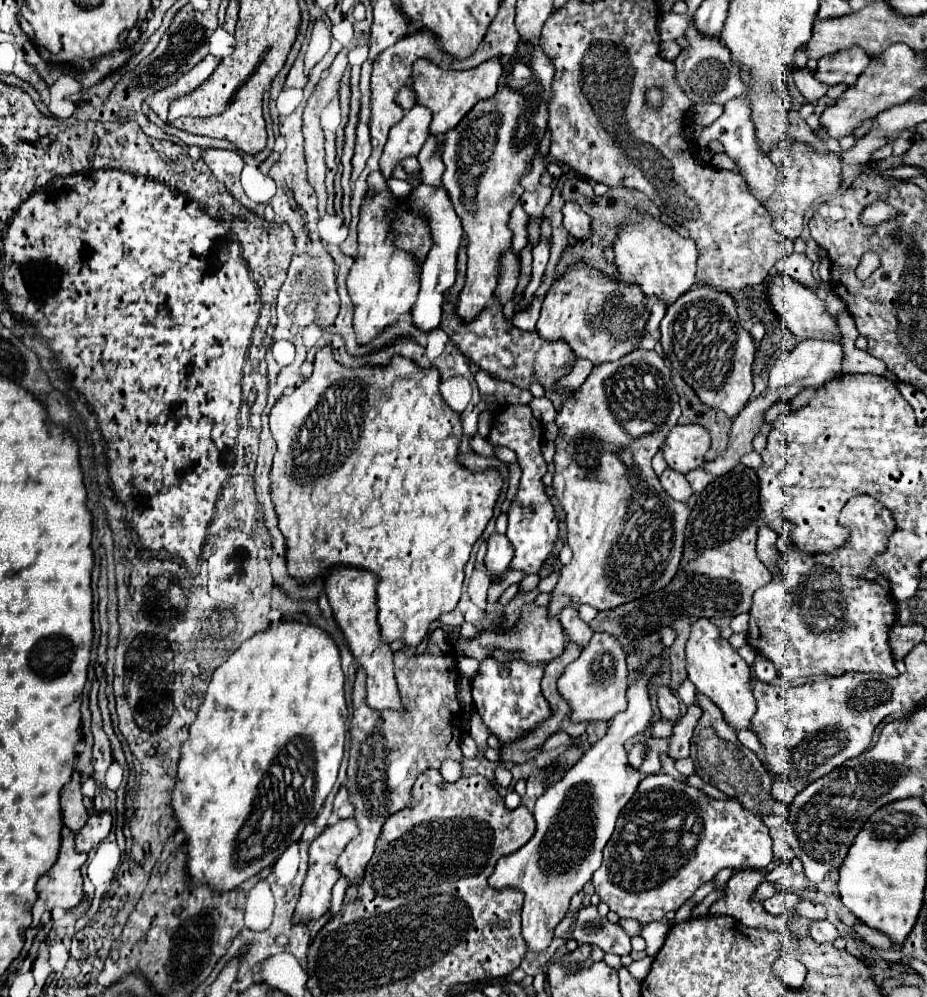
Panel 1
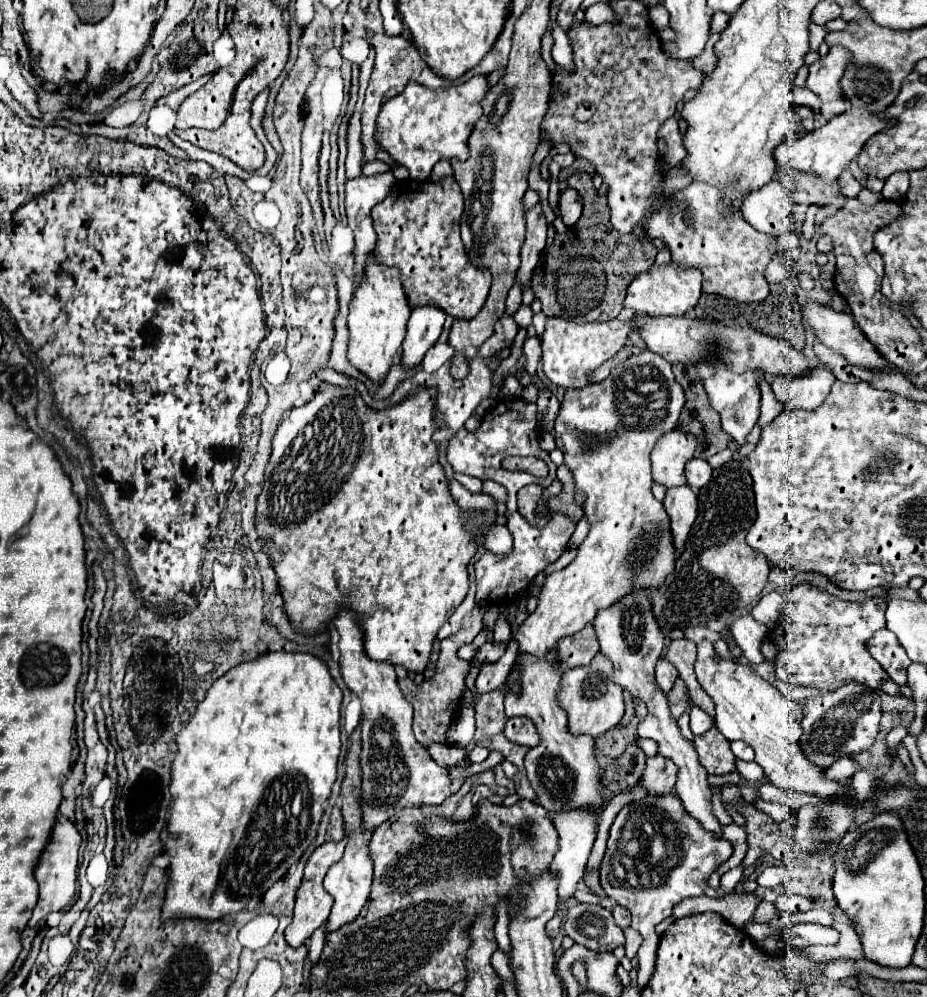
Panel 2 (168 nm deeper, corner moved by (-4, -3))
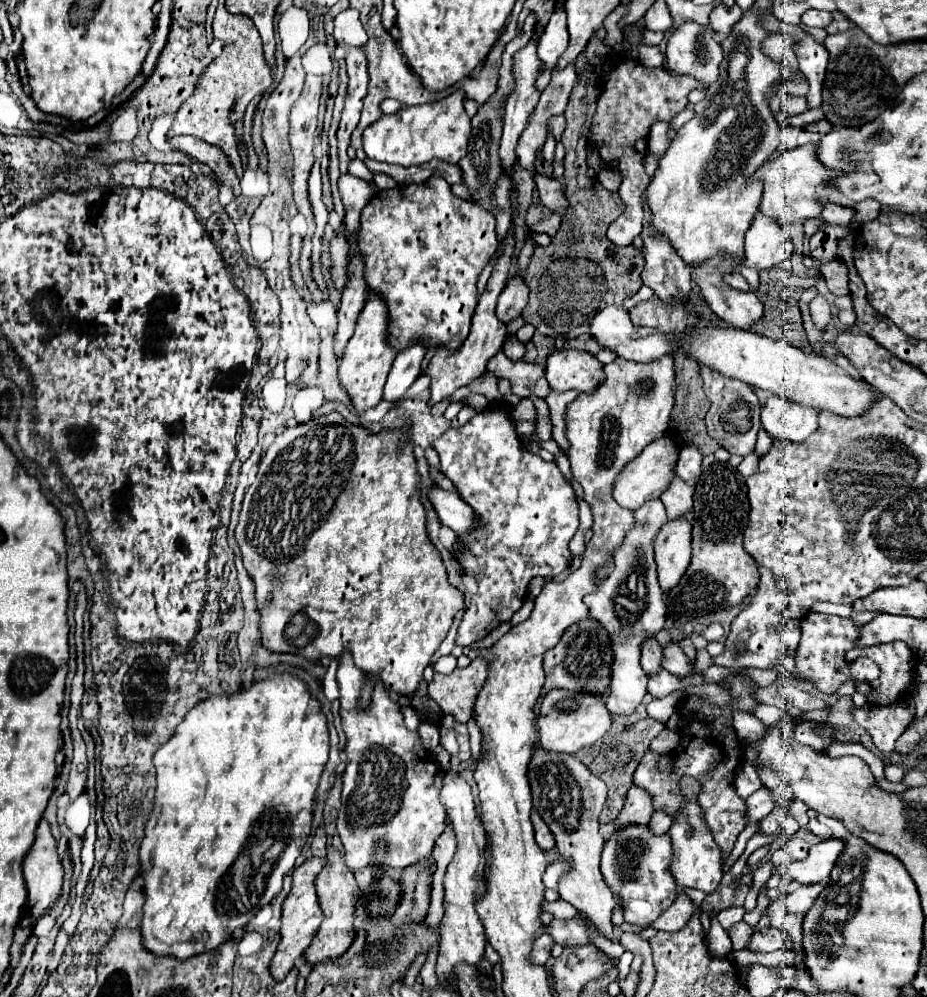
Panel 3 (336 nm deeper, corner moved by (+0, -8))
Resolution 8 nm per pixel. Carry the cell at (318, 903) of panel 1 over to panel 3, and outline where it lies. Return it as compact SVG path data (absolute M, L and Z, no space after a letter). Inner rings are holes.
M311 857L307 859L303 865L299 865L293 873L293 887L291 893L287 895L285 903L283 903L283 919L281 919L281 941L277 947L277 953L271 961L271 975L275 979L283 979L289 969L295 965L297 957L303 955L303 951L309 947L313 935L317 933L317 927L321 925L321 919L325 917L325 913L321 911L319 899L317 899L317 891L315 891L315 879L321 873L321 867L327 863L327 859L321 857Z

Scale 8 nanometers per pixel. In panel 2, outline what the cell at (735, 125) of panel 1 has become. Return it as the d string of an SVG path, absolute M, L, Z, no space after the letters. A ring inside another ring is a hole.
M773 180L769 186L753 190L753 194L745 198L741 214L755 230L779 238L789 234L793 224L793 204L789 198L791 196L781 182Z

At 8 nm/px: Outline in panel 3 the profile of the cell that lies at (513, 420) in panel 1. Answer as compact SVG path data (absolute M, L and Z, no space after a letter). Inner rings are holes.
M495 403L483 413L477 413L463 427L447 429L433 443L441 459L441 471L455 483L461 499L469 503L483 521L475 531L457 537L459 563L461 567L465 567L465 571L475 575L475 581L479 585L458 627L457 645L463 647L479 641L503 621L509 621L513 613L523 605L527 585L533 577L555 577L569 567L571 553L567 549L567 543L571 541L579 525L579 507L575 491L565 481L557 463L547 463L521 445L511 411L511 405Z

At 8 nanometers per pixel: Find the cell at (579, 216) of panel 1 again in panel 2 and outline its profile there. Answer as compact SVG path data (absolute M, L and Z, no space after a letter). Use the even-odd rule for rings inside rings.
M565 188L559 192L559 214L565 226L573 226L577 218L581 216L583 210L583 200L575 188Z

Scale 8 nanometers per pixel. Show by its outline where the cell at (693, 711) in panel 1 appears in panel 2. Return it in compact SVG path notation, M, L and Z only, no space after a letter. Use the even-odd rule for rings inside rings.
M661 754L649 756L639 786L649 796L667 796L675 788L677 782L677 766L663 758Z

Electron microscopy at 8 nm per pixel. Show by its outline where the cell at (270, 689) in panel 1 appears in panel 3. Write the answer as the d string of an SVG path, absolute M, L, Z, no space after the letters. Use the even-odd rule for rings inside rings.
M273 673L263 681L253 683L249 689L239 689L233 695L215 695L205 701L199 701L187 715L185 721L177 727L175 735L161 745L155 753L153 763L157 767L157 791L155 791L155 809L145 827L145 839L139 849L139 859L143 867L145 879L145 905L143 905L143 945L155 955L173 955L177 959L187 959L191 955L199 955L219 947L227 937L237 929L245 927L265 903L271 903L281 891L285 875L293 869L297 857L311 835L313 821L313 805L319 787L319 779L325 771L325 763L329 759L329 731L327 717L321 709L321 703L311 695L309 685L293 673Z

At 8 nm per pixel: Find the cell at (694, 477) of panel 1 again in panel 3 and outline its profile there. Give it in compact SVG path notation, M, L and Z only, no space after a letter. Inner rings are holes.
M683 447L679 453L675 473L693 485L701 475L701 459L703 459L703 455L699 451L695 451L695 447Z

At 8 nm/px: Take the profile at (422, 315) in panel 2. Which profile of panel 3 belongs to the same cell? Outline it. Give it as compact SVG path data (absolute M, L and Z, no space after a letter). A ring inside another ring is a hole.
M413 343L409 347L405 347L405 351L401 351L397 355L397 359L393 361L393 367L389 371L387 383L385 383L383 399L391 401L391 403L397 403L397 401L403 399L409 385L421 373L421 361L423 361L425 353L427 353L425 343Z

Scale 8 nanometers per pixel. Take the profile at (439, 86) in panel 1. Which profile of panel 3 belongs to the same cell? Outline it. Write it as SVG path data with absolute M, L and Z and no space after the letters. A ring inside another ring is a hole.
M455 91L441 101L409 105L401 107L393 115L383 115L377 123L371 123L363 131L363 149L367 157L401 167L423 165L431 159L459 163L467 155L467 135L471 133L471 119L465 113L463 101L465 93Z

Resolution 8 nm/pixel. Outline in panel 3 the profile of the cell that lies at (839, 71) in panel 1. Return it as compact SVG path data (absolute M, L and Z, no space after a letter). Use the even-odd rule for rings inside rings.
M811 37L799 41L793 49L795 49L797 61L799 61L799 69L807 75L807 81L809 81L807 103L811 109L819 107L823 81L825 81L825 73L827 73L827 63L829 63L829 51L825 49L823 43L817 43Z

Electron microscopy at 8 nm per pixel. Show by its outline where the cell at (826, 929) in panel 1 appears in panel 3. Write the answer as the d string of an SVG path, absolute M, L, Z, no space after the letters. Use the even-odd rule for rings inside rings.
M771 927L767 931L755 931L751 941L749 941L749 949L751 951L777 951L777 949L787 949L791 947L791 939L777 927Z

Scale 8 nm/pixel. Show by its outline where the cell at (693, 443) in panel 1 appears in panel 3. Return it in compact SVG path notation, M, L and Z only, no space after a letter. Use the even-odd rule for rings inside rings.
M661 437L661 439L653 441L653 443L649 443L641 451L641 455L637 459L633 459L621 471L621 475L617 477L617 483L615 483L613 497L617 499L617 503L621 507L627 507L627 509L637 509L645 501L661 497L661 493L665 491L665 487L669 487L669 479L673 479L673 475L675 475L677 459L679 459L679 449L675 447L675 443L669 437Z

